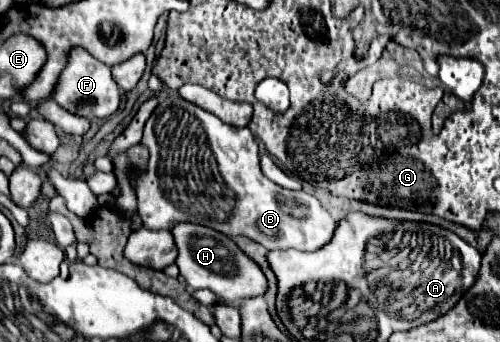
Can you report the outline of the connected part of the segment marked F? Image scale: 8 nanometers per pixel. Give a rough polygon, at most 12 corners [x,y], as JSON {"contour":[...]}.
{"contour":[[73,46],[51,98],[83,118],[121,104],[111,68]]}

